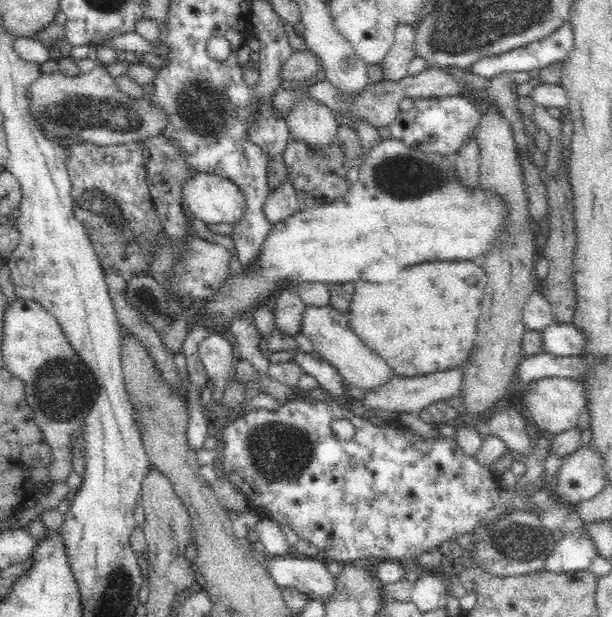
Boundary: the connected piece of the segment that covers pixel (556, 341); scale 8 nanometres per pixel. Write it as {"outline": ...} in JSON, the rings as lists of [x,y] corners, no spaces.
{"outline":[[[553,322],[542,331],[545,352],[555,356],[578,356],[583,354],[589,344],[588,336],[574,323]]]}

